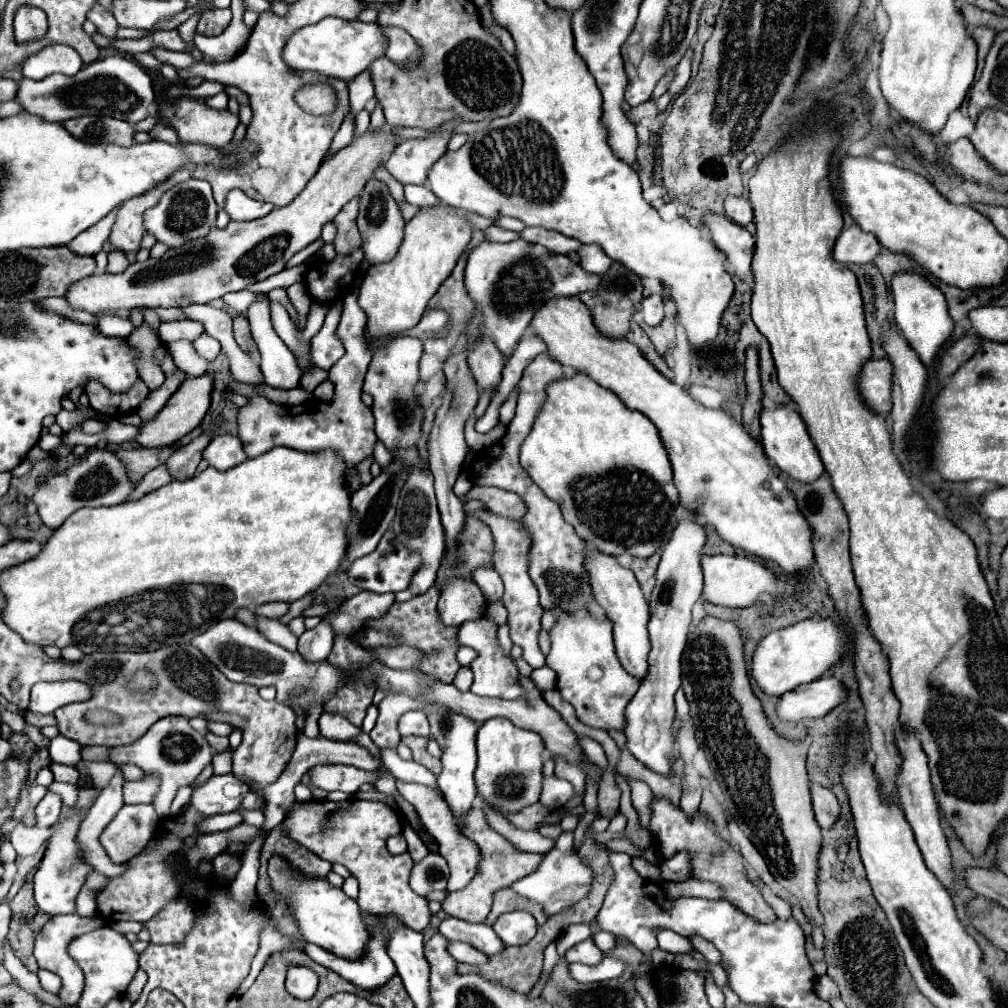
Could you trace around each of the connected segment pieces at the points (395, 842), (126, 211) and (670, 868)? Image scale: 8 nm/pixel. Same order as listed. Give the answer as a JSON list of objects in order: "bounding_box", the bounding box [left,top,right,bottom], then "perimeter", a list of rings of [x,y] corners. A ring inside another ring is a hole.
[{"bounding_box":[386,834,406,854],"perimeter":[[[402,834],[388,838],[386,846],[388,846],[388,850],[390,850],[392,854],[402,854],[402,852],[406,852],[406,840],[404,840]]]},{"bounding_box":[108,168,190,252],"perimeter":[[[180,168],[174,176],[170,176],[160,186],[152,188],[150,192],[146,192],[142,196],[136,196],[136,198],[124,202],[120,206],[118,214],[116,214],[116,222],[114,222],[110,238],[108,238],[112,248],[120,250],[120,252],[138,252],[140,250],[140,240],[146,234],[144,212],[148,208],[154,208],[164,192],[168,192],[170,188],[174,188],[176,184],[180,184],[188,178],[190,178],[190,170]]]},{"bounding_box":[660,852,692,880],"perimeter":[[[678,852],[660,864],[664,880],[686,880],[692,876],[692,856],[690,852]]]}]

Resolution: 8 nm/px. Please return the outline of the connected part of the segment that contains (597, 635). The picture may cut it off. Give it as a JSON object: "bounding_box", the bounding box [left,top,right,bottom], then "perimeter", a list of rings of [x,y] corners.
{"bounding_box":[546,614,640,730],"perimeter":[[[566,614],[550,632],[550,654],[546,666],[558,674],[558,690],[576,708],[580,722],[592,728],[624,730],[626,704],[638,692],[640,682],[630,676],[616,658],[610,620],[596,620],[592,614],[576,618]]]}

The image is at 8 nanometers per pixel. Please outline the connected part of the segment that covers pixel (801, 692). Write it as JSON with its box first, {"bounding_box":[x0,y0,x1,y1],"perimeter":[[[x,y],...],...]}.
{"bounding_box":[778,676,848,722],"perimeter":[[[824,676],[786,692],[778,700],[778,716],[798,722],[802,718],[822,718],[836,706],[846,702],[848,690],[836,676]]]}

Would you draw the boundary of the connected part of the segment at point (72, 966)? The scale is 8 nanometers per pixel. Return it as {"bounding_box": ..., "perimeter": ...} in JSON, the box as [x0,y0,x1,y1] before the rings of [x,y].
{"bounding_box":[34,912,106,1006],"perimeter":[[[72,912],[72,914],[66,914],[66,916],[52,916],[34,940],[34,958],[36,958],[38,966],[44,968],[44,970],[50,970],[50,972],[54,972],[62,978],[62,990],[60,990],[58,996],[60,996],[62,1002],[66,1002],[70,1006],[74,1006],[80,1000],[80,994],[82,994],[82,988],[84,988],[84,974],[80,972],[80,966],[76,964],[76,960],[72,960],[72,956],[68,956],[68,944],[74,938],[78,938],[86,932],[104,928],[104,926],[106,926],[106,922],[100,916],[84,918],[84,916],[78,916],[76,912]]]}

